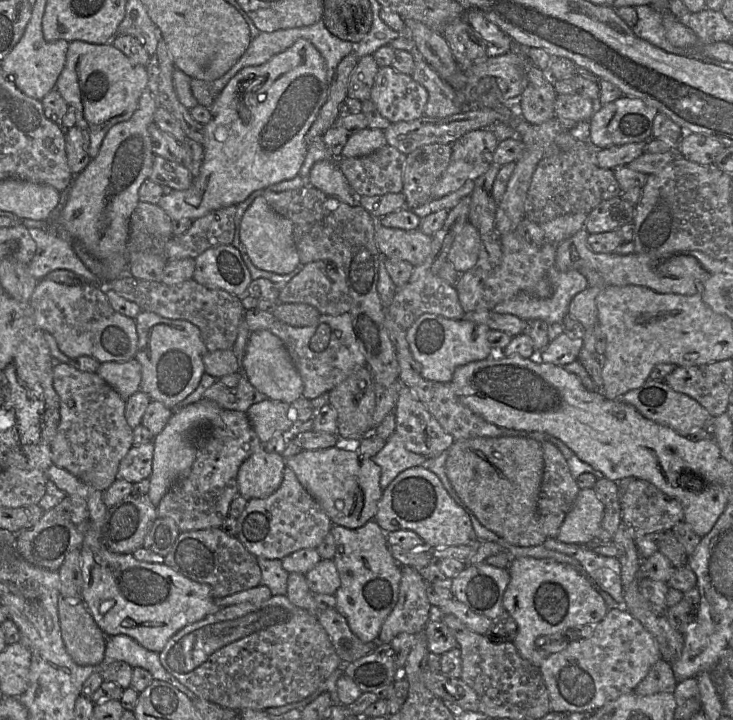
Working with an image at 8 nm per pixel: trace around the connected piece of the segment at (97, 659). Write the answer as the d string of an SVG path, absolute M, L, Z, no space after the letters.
M60 594L58 616L61 636L72 660L81 666L100 664L104 659L107 636L95 623L85 604L82 601L70 601Z

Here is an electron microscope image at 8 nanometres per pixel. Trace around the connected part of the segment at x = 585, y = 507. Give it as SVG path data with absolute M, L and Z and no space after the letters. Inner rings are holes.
M593 488L580 489L556 537L567 544L586 545L600 531L605 506Z

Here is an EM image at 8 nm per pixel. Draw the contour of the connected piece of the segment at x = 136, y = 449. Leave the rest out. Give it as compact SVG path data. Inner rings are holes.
M153 441L140 446L132 446L120 461L117 479L136 483L149 478L153 469Z

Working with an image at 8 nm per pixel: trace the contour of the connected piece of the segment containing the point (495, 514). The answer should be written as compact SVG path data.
M518 436L454 440L448 449L445 472L457 495L480 523L511 545L538 546L548 538L538 511L544 457L537 440Z

